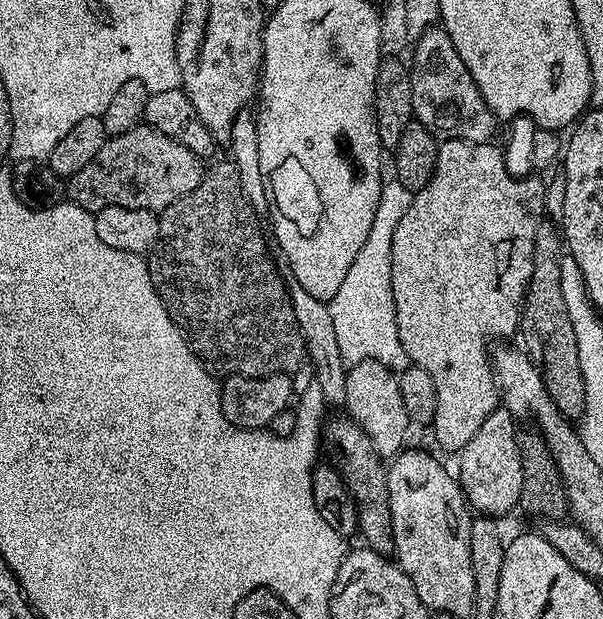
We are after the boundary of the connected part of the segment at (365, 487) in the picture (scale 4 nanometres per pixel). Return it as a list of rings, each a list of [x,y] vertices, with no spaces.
[[[341,416],[341,418],[334,418],[323,425],[321,441],[323,449],[325,452],[327,450],[331,458],[329,461],[340,474],[346,490],[355,500],[355,503],[359,505],[355,509],[357,531],[359,537],[362,536],[364,538],[363,543],[365,547],[372,549],[380,557],[393,557],[396,545],[393,538],[393,520],[390,518],[390,510],[387,504],[387,474],[376,466],[376,460],[379,455],[373,448],[373,445],[370,444],[369,438],[351,418]]]

